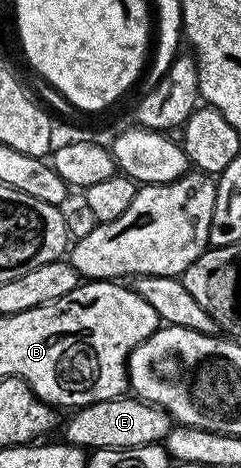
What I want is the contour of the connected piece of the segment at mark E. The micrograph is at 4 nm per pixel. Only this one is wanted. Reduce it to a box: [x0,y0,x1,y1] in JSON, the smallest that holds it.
[65,396,172,452]

